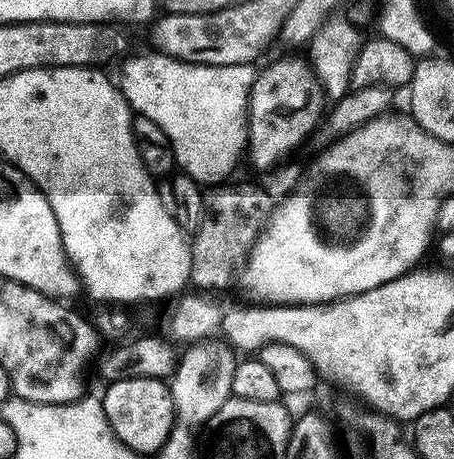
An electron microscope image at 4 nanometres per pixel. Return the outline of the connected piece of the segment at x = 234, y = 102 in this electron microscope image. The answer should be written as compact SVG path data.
M131 55L122 68L122 92L130 99L139 116L152 118L168 134L177 167L203 186L218 186L229 174L238 154L248 144L248 109L250 88L256 83L256 72L250 64L185 64L171 56Z

